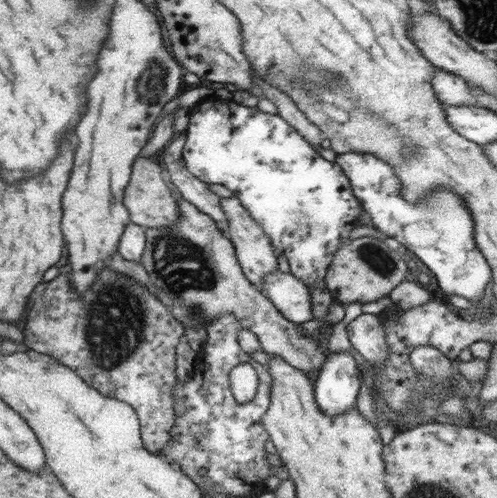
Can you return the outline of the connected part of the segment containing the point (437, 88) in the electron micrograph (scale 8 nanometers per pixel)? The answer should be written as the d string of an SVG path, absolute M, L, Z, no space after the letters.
M436 68L431 78L434 94L444 105L479 106L467 82L454 73Z

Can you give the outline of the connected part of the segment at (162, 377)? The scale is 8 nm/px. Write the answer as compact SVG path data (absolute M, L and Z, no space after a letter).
M109 268L98 273L98 278L94 279L88 292L76 291L77 290L73 287L71 282L70 274L66 272L64 272L64 274L58 274L58 276L56 276L54 280L50 280L50 282L38 284L38 286L34 288L34 292L30 294L30 300L28 300L30 312L26 314L26 324L24 324L24 330L22 330L24 335L23 344L36 352L54 357L58 364L62 364L62 366L66 366L73 372L76 372L76 374L79 374L80 377L85 379L85 381L100 394L110 398L116 398L132 406L136 411L139 423L141 424L141 439L144 448L146 448L148 452L160 454L160 450L163 450L163 448L169 444L169 440L171 439L170 428L172 428L175 423L176 416L173 411L173 388L175 387L175 384L177 384L175 375L175 350L177 344L180 342L180 338L185 334L185 326L174 318L174 315L168 309L168 305L164 301L158 299L154 294L150 294L142 283L123 273L114 272L114 270L110 270Z

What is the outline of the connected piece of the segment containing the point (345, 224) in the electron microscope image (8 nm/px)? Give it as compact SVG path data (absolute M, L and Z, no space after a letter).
M214 97L207 98L192 108L189 125L186 130L186 142L183 146L183 159L186 168L199 178L202 182L208 184L222 184L228 190L234 192L241 205L250 213L250 216L261 227L264 233L268 235L274 247L274 255L286 256L286 260L290 264L290 272L296 278L299 278L312 293L313 319L322 320L328 314L328 308L333 302L333 296L329 292L329 288L325 285L325 276L328 267L332 265L332 258L336 255L336 251L342 245L350 242L350 232L353 227L360 226L363 207L359 200L353 195L349 178L344 174L342 167L334 160L328 161L324 159L320 153L292 126L290 126L280 115L269 114L259 111L257 107L246 107L235 103L233 100L221 100Z

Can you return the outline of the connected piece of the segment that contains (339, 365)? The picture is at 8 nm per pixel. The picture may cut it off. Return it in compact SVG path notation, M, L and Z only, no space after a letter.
M346 351L328 352L325 361L315 380L315 401L327 415L337 415L356 406L359 368Z

